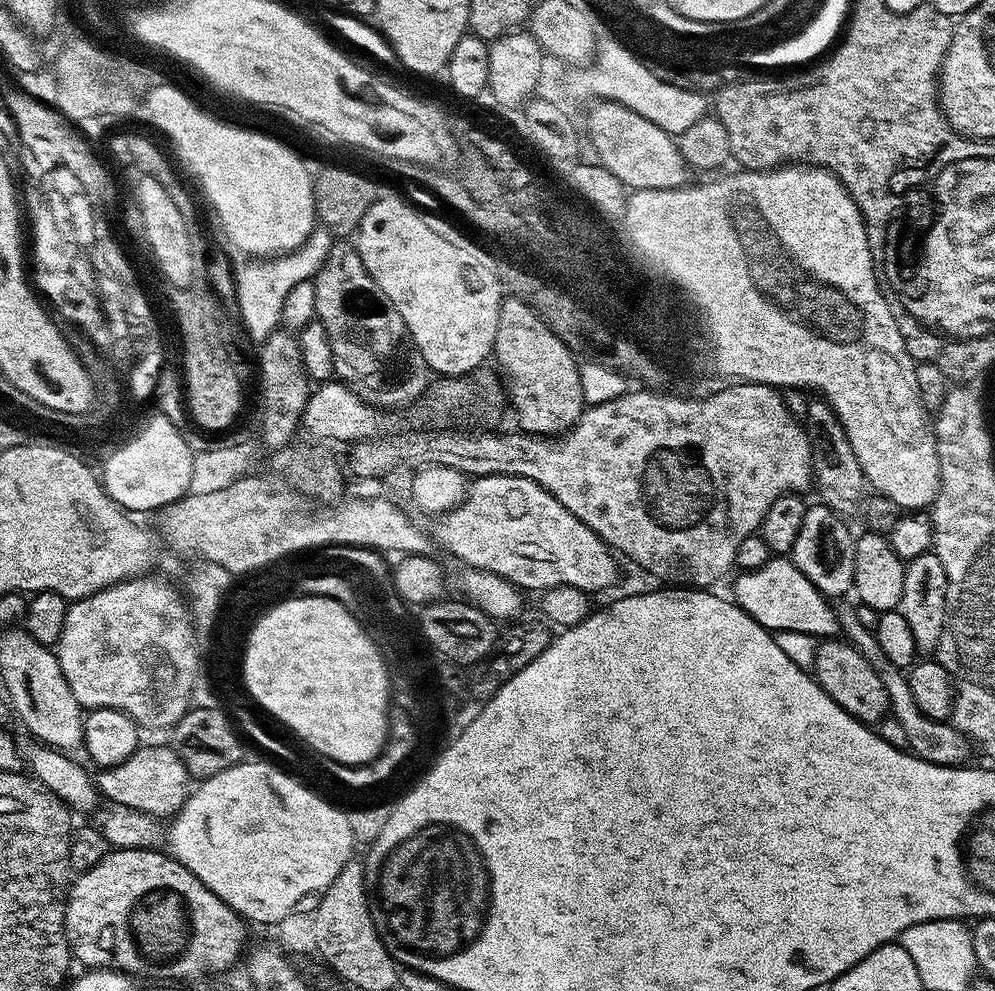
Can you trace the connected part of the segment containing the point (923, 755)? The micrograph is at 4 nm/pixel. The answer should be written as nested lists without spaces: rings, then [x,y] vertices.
[[[841,611],[839,617],[843,635],[848,643],[853,644],[864,655],[866,662],[870,662],[870,666],[874,666],[878,678],[882,678],[882,686],[886,686],[886,694],[888,695],[890,716],[897,719],[906,730],[907,751],[920,760],[931,764],[941,764],[947,768],[967,765],[969,760],[966,747],[968,746],[964,744],[961,744],[962,746],[946,746],[950,740],[950,734],[952,735],[951,725],[942,720],[932,720],[926,714],[922,714],[922,710],[918,710],[918,704],[914,702],[914,694],[910,694],[910,682],[905,669],[899,668],[886,658],[886,654],[882,652],[882,647],[876,640],[875,631],[869,626],[867,628],[852,612]]]

